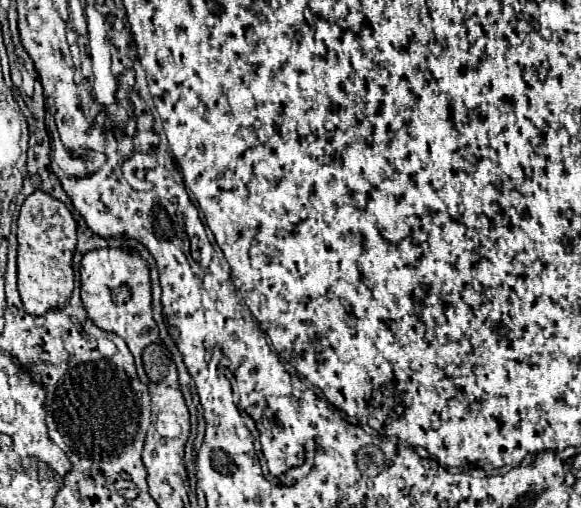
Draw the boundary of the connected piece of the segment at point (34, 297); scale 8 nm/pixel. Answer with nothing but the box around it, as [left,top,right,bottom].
[17,191,77,316]

